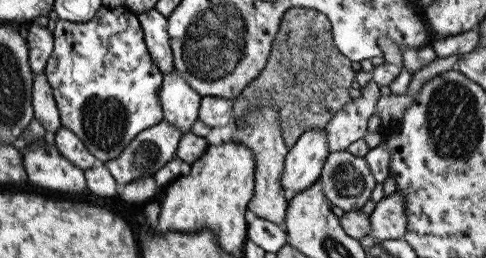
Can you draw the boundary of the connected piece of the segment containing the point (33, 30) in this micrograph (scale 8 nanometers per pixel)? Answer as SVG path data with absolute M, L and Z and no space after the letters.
M31 22L27 25L26 43L29 47L29 60L35 75L43 73L47 59L53 50L53 35L47 26L40 26Z

